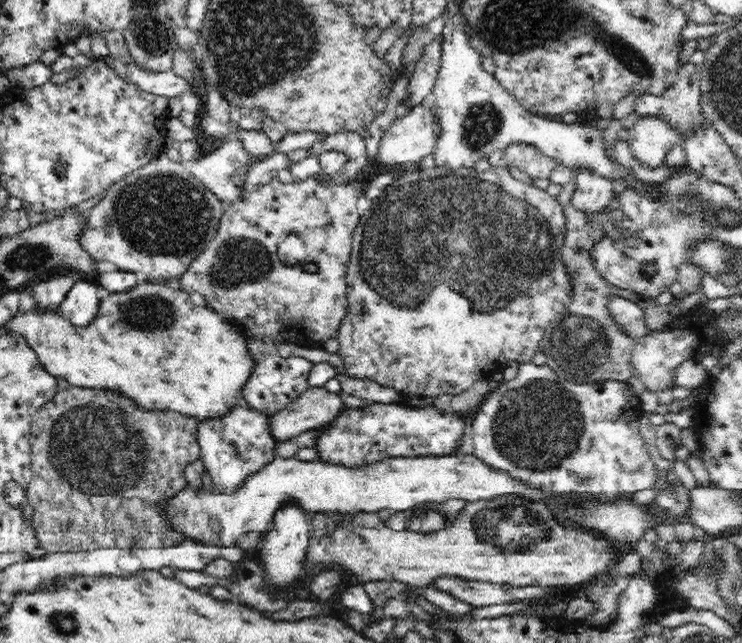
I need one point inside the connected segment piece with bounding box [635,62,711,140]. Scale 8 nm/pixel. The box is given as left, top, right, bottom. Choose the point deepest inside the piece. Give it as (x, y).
(680, 105)

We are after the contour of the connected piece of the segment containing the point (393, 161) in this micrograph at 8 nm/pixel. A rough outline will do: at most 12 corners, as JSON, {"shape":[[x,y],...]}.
{"shape":[[432,109],[401,113],[378,144],[381,164],[417,169],[437,146]]}

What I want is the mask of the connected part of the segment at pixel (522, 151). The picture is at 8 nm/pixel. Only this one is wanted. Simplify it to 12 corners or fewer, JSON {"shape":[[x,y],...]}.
{"shape":[[534,145],[503,148],[502,164],[549,178],[556,162]]}

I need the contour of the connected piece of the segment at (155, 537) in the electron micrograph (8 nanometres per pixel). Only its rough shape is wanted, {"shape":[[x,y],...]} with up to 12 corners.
{"shape":[[60,378],[26,485],[43,554],[174,548],[200,423]]}

